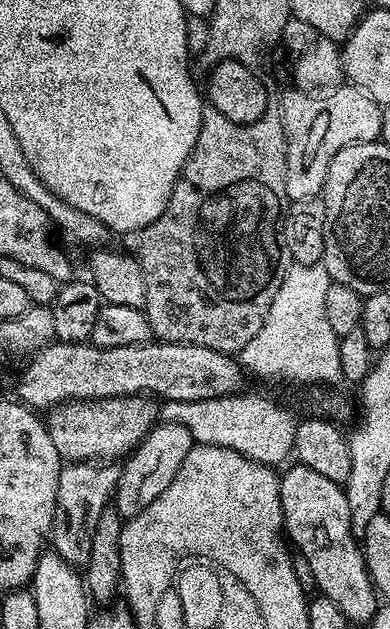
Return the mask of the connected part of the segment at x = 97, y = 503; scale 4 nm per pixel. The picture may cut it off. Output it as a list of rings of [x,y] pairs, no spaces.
[[[72,461],[61,466],[56,494],[56,512],[52,518],[51,548],[71,567],[87,568],[94,525],[113,502],[120,480],[120,467],[112,461]]]

